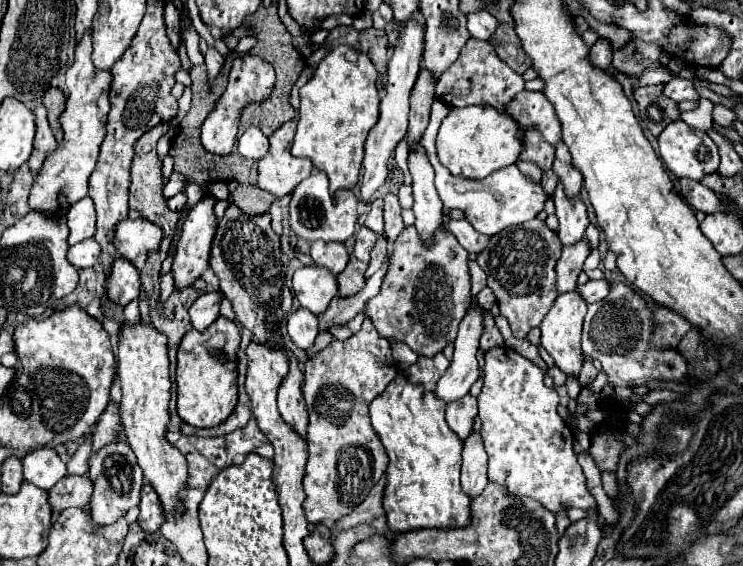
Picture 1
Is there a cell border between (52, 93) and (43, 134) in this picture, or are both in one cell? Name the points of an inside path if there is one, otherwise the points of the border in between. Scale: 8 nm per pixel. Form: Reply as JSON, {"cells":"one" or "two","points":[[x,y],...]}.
{"cells":"two","points":[[42,104],[47,109],[49,126],[53,131],[54,137],[58,141]]}

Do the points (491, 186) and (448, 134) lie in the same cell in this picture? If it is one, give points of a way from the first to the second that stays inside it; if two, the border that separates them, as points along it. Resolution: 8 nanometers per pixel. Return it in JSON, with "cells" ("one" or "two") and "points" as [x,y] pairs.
{"cells":"two","points":[[457,176],[463,178],[481,179],[486,178],[486,175],[492,174],[495,170],[500,170],[502,168]]}

